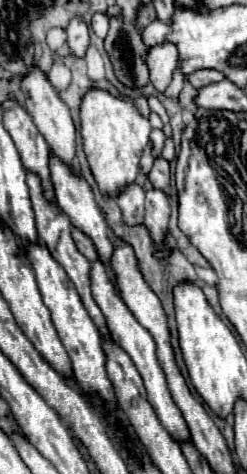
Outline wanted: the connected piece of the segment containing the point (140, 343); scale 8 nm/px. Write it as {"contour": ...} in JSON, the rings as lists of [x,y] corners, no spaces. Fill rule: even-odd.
{"contour":[[[94,261],[92,267],[90,267],[90,283],[92,283],[92,293],[94,293],[94,301],[96,305],[102,309],[104,317],[106,317],[106,325],[110,325],[110,335],[112,339],[130,355],[130,359],[134,361],[138,373],[142,375],[142,381],[144,381],[144,387],[148,391],[148,401],[152,403],[160,423],[168,429],[168,433],[176,439],[176,441],[190,441],[190,431],[188,431],[188,425],[180,413],[180,409],[176,407],[176,403],[172,401],[170,397],[170,391],[168,391],[168,385],[166,385],[166,377],[164,377],[164,371],[156,359],[156,343],[152,339],[152,335],[134,319],[134,315],[130,313],[130,309],[126,307],[126,303],[122,301],[122,297],[118,295],[116,287],[114,287],[114,281],[112,281],[112,275],[108,273],[108,267],[102,265],[100,261]]]}

